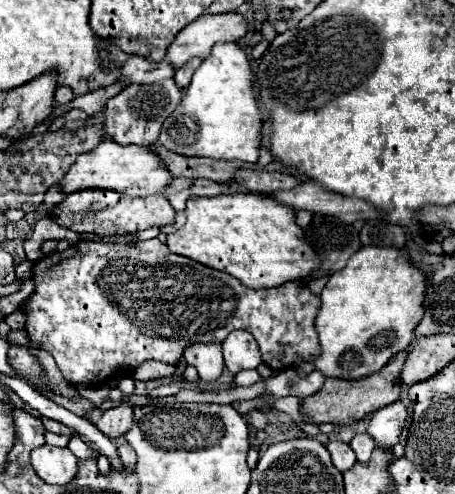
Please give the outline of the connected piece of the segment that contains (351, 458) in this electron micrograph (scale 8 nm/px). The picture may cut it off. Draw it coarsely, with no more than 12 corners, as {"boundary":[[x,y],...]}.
{"boundary":[[328,443],[332,463],[340,473],[356,463],[350,445]]}

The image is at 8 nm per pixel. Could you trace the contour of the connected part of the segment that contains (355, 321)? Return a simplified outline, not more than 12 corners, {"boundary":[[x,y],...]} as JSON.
{"boundary":[[362,247],[316,317],[326,377],[360,379],[412,341],[424,273]]}

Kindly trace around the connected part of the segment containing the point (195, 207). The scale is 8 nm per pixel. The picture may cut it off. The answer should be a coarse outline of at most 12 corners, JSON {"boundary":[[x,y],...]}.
{"boundary":[[260,193],[190,197],[168,249],[252,289],[308,279],[296,211]]}

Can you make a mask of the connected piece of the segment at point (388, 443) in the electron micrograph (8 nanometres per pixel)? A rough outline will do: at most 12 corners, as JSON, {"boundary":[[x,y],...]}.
{"boundary":[[400,401],[372,415],[368,433],[390,449],[404,429],[406,407]]}

